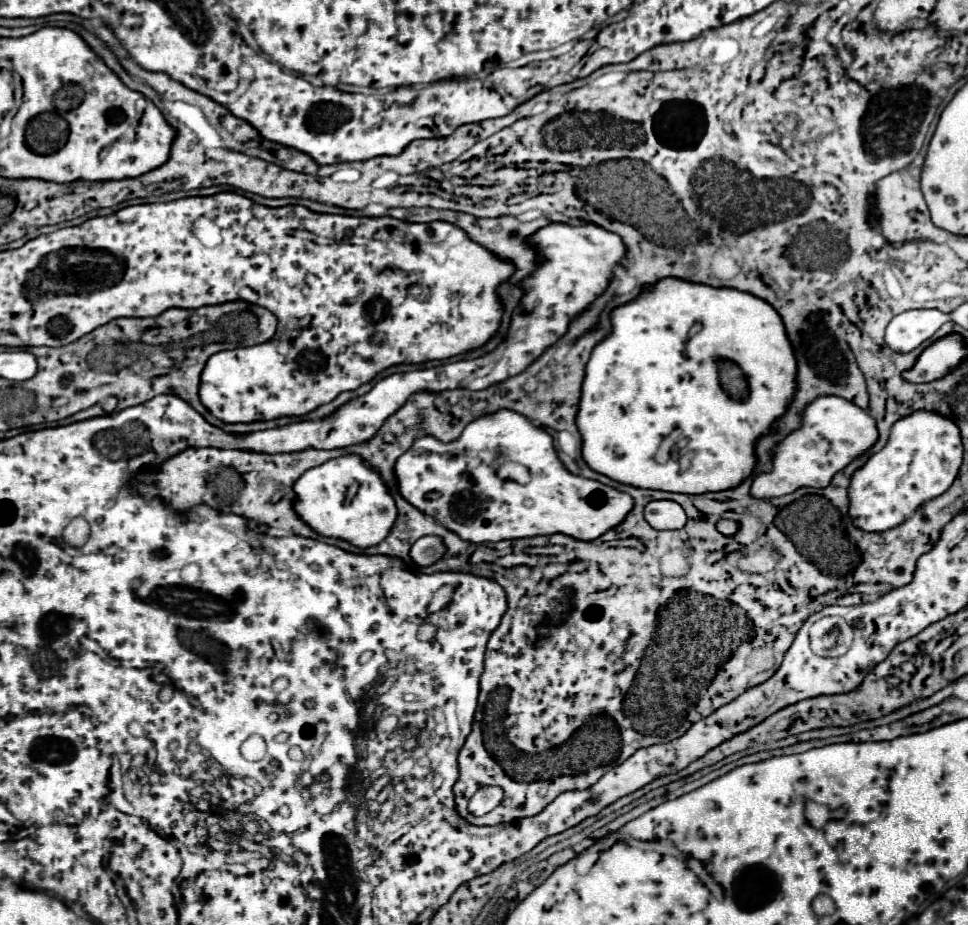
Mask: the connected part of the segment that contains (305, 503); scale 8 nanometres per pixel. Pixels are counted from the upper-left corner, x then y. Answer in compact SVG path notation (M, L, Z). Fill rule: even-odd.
M342 455L306 471L296 481L294 491L296 513L316 533L324 537L338 537L358 547L372 547L380 543L388 535L388 529L392 529L392 521L396 521L398 515L394 497L390 495L380 473L364 465L364 459L358 455Z

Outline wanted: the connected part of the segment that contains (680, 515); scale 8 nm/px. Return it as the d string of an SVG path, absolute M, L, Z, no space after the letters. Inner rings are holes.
M658 499L644 507L644 517L654 529L682 529L686 525L686 513L676 501Z

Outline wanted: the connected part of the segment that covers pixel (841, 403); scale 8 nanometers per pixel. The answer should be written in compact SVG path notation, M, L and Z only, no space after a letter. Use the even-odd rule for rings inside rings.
M816 397L802 411L802 425L776 443L772 471L752 479L750 495L772 499L792 493L798 487L826 487L840 469L870 449L876 439L876 423L864 409L842 397Z

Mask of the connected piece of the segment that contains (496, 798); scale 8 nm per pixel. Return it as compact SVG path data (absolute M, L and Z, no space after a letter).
M490 785L490 787L480 787L474 797L470 799L470 805L468 805L468 811L472 815L486 815L490 813L494 807L500 805L504 797L504 791L496 785Z

